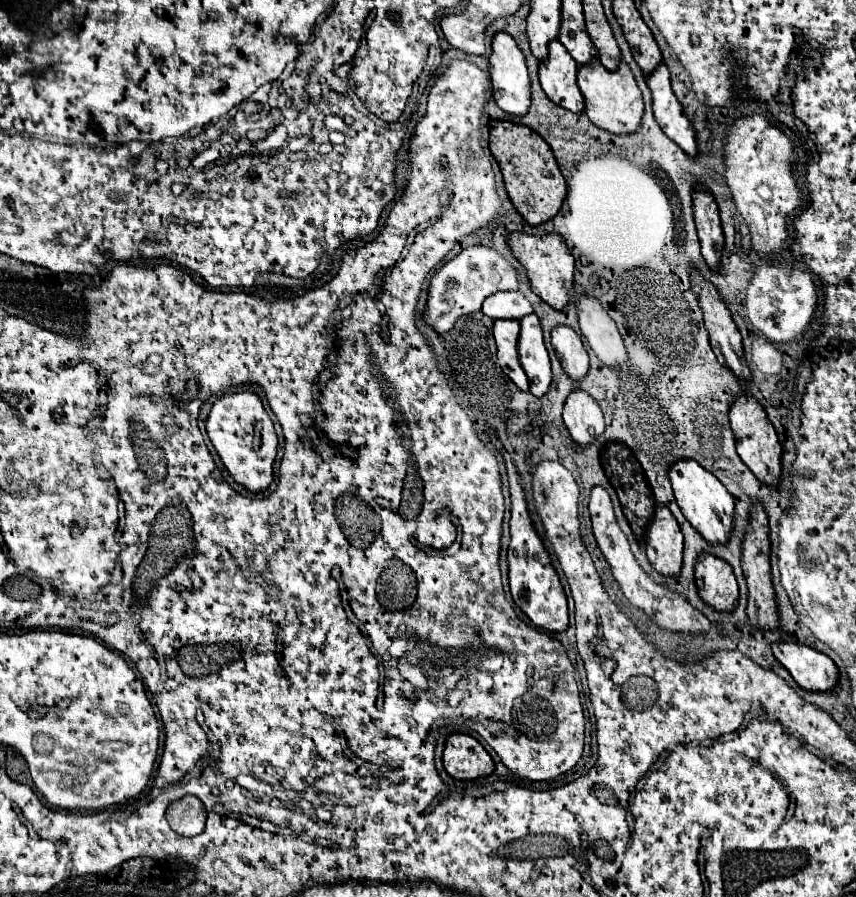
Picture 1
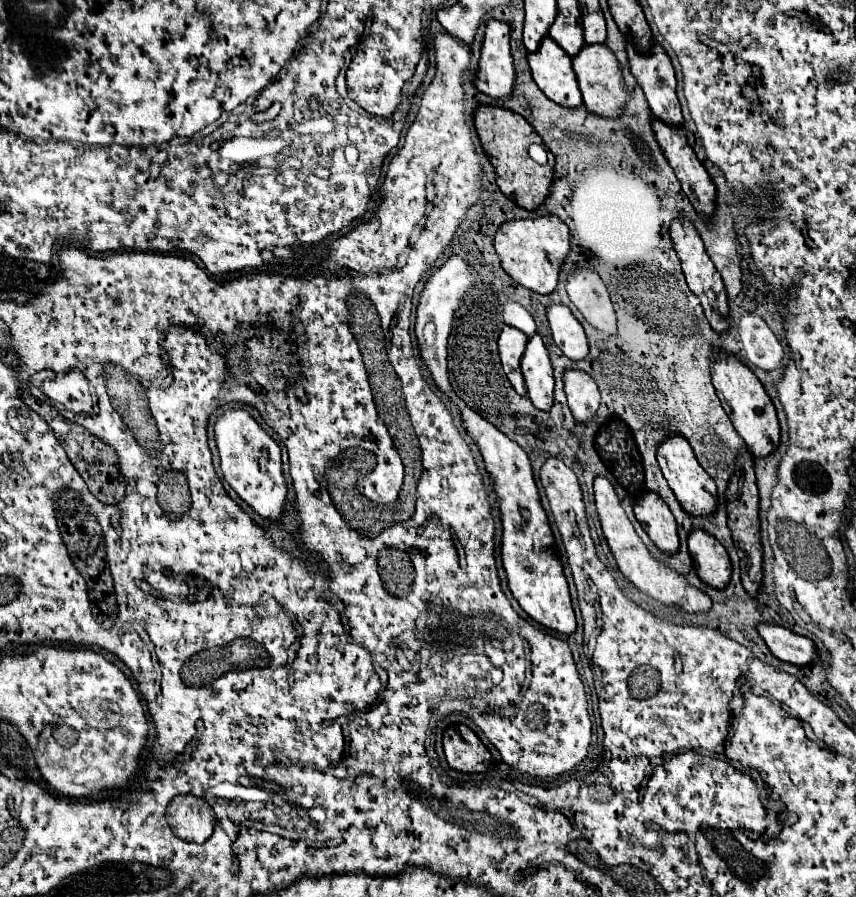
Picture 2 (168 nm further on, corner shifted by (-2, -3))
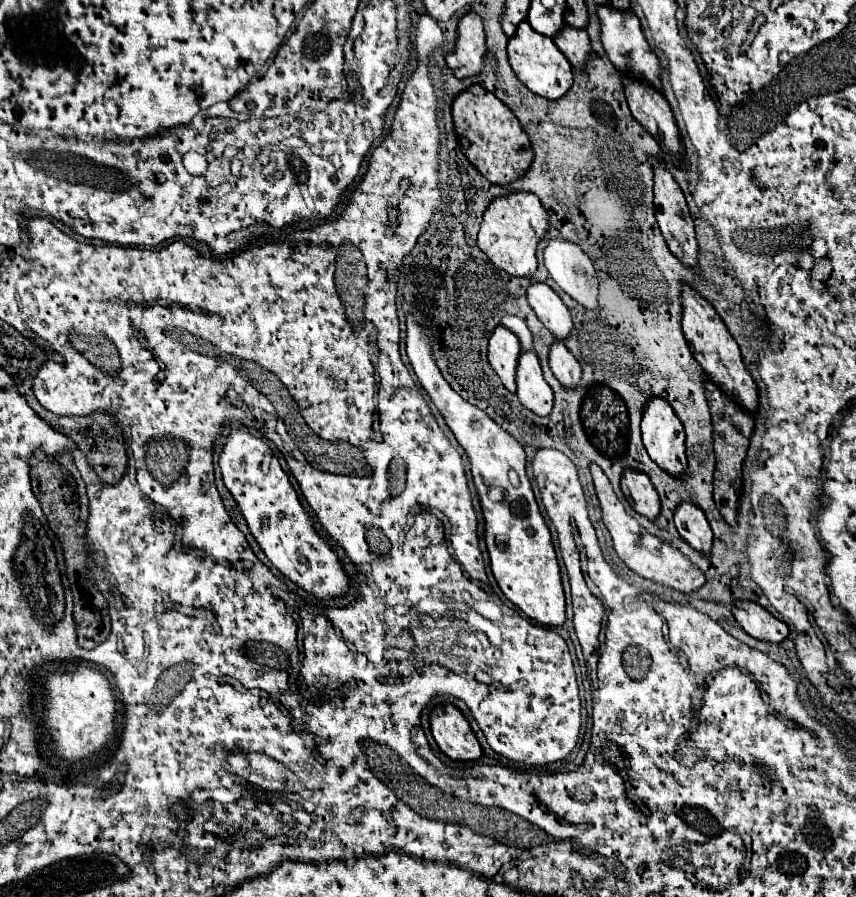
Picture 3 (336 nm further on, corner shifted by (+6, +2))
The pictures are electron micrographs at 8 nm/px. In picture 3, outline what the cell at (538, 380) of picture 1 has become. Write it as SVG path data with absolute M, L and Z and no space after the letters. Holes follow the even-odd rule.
M521 352L517 366L517 398L527 410L535 412L537 416L547 416L553 408L553 390L543 380L535 352Z

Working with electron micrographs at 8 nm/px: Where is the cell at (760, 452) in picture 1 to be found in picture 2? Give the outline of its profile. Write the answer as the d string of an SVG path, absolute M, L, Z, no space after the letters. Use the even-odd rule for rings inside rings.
M717 355L717 359L713 359L713 361L715 361L713 367L711 367L713 385L717 389L717 397L721 399L721 405L725 409L725 413L733 421L735 431L741 435L741 439L745 441L745 447L755 455L755 459L771 455L779 447L779 423L777 423L775 407L769 399L769 395L765 393L763 385L735 357Z

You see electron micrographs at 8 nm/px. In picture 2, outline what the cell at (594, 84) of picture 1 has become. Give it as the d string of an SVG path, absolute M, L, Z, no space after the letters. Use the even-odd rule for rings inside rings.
M585 45L573 57L573 69L577 75L579 89L583 93L583 103L589 113L605 119L617 119L625 111L625 105L629 101L629 89L625 87L619 61L611 49L607 49L605 45Z

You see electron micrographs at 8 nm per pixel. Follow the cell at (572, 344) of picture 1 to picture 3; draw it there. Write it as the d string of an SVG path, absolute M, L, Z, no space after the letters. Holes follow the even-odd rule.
M533 282L527 288L527 300L539 320L555 334L555 338L565 340L573 328L573 320L555 290L543 282Z

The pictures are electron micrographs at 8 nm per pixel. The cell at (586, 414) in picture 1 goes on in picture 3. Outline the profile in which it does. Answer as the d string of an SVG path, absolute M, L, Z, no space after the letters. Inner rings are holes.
M553 342L549 348L549 366L555 378L565 386L573 388L581 380L581 366L577 358L565 348L563 342Z

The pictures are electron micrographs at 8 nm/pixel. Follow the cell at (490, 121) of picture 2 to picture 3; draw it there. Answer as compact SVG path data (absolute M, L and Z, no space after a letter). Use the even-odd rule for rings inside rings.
M473 84L455 96L451 112L463 154L489 182L509 184L525 174L533 160L529 138L513 118L511 110L499 98L495 98L489 90L485 92L479 84Z

